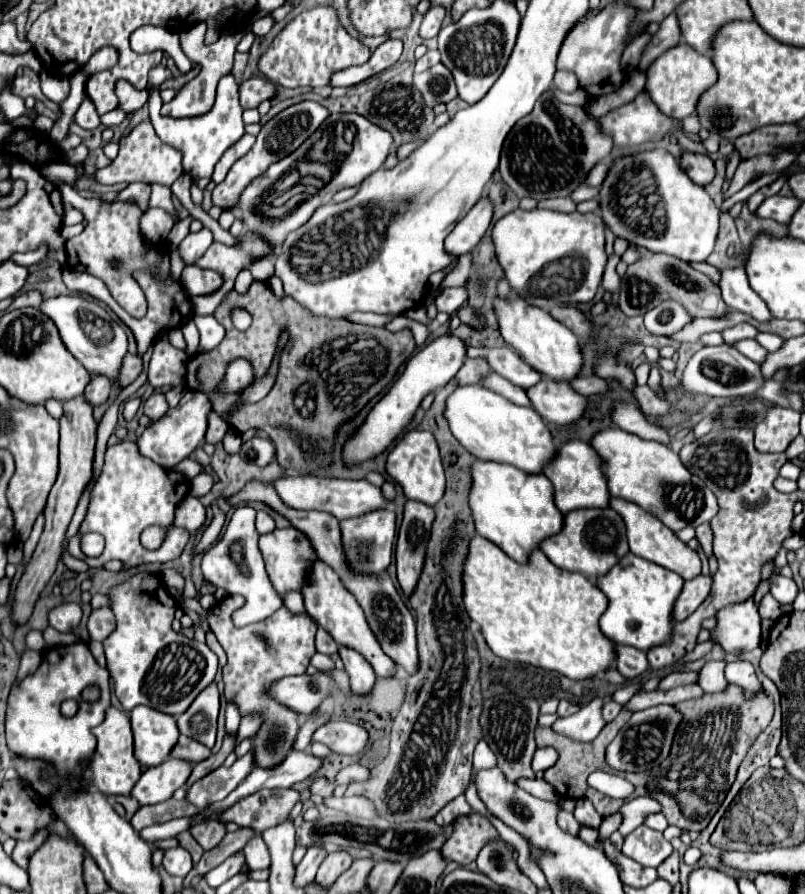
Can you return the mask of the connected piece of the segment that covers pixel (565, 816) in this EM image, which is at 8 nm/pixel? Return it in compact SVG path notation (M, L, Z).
M559 812L559 818L557 818L557 824L561 830L573 834L573 836L579 836L579 828L581 824L575 820L575 816L571 812Z

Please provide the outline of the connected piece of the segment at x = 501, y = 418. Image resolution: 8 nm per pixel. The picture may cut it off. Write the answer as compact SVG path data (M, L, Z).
M485 386L457 388L447 398L445 416L453 436L479 460L513 464L523 472L539 474L557 456L553 436L543 418L533 408L515 406Z

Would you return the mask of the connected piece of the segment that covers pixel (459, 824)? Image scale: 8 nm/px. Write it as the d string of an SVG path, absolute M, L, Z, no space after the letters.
M475 812L469 816L459 816L455 822L455 832L443 844L441 854L447 860L457 862L459 866L467 866L475 862L483 844L491 838L497 838L497 830L485 816L479 816Z

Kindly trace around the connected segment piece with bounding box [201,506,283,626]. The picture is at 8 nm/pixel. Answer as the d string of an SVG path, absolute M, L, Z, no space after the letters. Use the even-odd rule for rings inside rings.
M239 506L227 524L227 532L209 550L203 552L203 560L201 560L203 576L213 586L223 588L229 594L241 594L247 600L247 604L241 610L237 610L239 612L237 620L245 620L241 616L243 610L249 610L253 614L253 618L247 618L251 622L235 622L235 626L247 626L247 624L261 622L283 606L283 600L275 594L275 590L269 582L269 576L265 570L265 560L263 560L263 554L259 552L259 544L257 544L259 532L255 528L255 514L257 512L251 506ZM233 544L237 544L237 560L233 560L233 556L231 556Z

